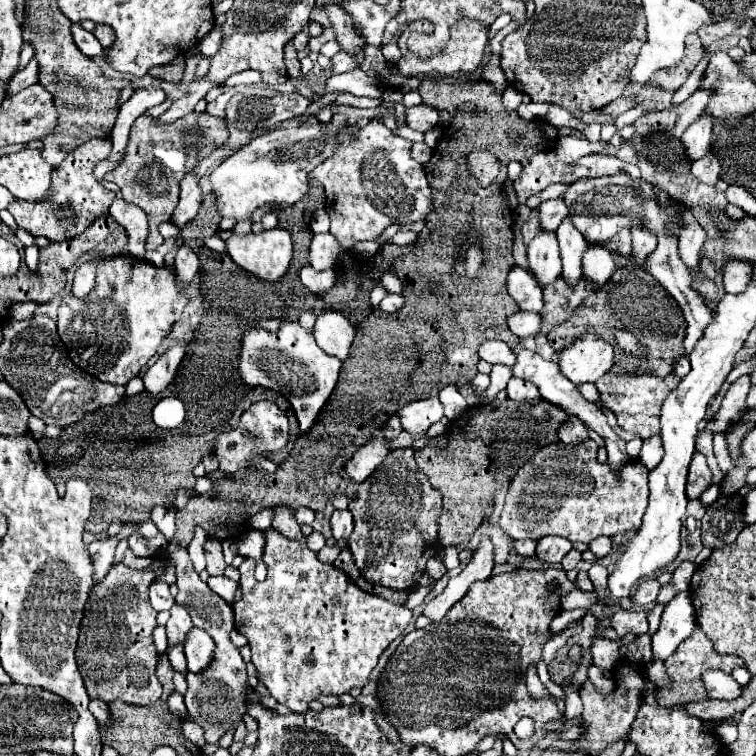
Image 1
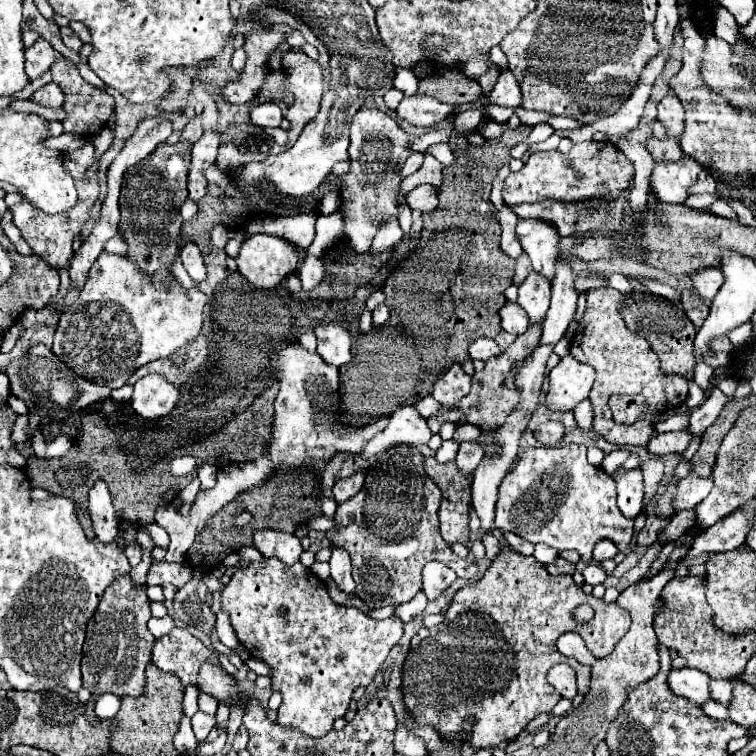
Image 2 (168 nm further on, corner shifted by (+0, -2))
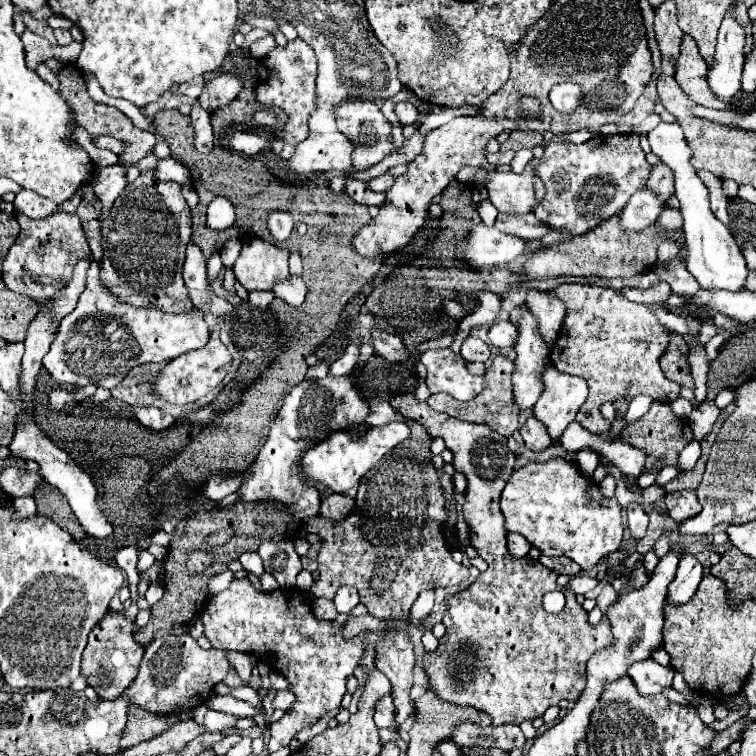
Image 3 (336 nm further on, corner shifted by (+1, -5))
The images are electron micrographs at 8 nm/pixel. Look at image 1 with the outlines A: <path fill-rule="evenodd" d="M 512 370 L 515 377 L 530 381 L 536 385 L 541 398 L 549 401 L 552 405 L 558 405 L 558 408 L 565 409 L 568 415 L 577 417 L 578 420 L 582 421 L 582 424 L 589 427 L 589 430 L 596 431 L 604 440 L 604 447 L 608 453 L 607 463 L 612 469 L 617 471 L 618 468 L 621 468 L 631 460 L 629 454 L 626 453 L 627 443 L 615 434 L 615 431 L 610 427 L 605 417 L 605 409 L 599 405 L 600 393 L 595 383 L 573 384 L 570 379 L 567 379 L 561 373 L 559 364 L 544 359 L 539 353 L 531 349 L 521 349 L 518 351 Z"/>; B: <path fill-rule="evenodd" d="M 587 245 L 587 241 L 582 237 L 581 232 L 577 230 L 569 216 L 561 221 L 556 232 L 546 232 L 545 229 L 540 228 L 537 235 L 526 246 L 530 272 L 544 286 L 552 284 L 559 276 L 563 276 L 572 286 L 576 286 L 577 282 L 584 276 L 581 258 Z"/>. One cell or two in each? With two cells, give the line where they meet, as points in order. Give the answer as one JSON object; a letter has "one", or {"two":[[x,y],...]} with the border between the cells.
{"A":{"two":[[576,384],[576,390],[582,396],[598,404]]},"B":{"two":[[556,232],[557,247],[561,260],[561,275]]}}

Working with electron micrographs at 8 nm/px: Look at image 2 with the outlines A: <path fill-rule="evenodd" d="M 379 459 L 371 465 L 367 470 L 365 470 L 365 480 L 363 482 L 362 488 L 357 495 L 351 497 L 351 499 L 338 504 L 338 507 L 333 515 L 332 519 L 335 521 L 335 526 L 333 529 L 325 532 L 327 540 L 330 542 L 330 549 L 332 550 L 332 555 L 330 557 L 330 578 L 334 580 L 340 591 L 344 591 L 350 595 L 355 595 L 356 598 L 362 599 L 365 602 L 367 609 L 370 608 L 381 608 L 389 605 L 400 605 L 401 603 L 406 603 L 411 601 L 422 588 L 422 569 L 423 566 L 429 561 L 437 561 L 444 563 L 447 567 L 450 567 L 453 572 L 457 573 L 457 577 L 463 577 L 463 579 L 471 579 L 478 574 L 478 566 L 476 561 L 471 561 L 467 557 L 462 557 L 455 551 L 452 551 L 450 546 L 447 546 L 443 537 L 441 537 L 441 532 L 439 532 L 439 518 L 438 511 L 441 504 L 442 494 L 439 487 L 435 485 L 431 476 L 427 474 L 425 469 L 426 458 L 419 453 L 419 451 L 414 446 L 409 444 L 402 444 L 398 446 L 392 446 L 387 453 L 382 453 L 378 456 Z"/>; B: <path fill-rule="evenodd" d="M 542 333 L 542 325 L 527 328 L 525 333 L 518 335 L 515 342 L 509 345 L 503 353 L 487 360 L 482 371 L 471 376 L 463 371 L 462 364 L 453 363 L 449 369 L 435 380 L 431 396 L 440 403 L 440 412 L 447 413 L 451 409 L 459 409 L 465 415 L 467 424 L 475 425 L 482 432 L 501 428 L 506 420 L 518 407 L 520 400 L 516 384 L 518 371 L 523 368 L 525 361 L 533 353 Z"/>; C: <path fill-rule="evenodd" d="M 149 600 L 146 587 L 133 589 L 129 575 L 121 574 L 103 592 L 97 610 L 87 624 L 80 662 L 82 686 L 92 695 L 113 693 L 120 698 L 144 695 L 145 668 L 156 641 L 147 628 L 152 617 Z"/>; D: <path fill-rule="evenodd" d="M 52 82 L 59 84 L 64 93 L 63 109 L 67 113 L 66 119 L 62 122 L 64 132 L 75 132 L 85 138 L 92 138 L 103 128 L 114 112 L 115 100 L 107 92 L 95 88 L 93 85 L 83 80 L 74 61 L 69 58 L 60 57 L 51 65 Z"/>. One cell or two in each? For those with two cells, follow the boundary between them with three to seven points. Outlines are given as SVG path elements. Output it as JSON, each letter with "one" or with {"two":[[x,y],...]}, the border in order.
{"A":{"two":[[331,549],[334,546],[338,546],[349,555],[351,575],[355,584],[355,594]]},"B":{"two":[[472,376],[471,386],[466,394],[451,405],[440,404]]},"C":"one","D":"one"}

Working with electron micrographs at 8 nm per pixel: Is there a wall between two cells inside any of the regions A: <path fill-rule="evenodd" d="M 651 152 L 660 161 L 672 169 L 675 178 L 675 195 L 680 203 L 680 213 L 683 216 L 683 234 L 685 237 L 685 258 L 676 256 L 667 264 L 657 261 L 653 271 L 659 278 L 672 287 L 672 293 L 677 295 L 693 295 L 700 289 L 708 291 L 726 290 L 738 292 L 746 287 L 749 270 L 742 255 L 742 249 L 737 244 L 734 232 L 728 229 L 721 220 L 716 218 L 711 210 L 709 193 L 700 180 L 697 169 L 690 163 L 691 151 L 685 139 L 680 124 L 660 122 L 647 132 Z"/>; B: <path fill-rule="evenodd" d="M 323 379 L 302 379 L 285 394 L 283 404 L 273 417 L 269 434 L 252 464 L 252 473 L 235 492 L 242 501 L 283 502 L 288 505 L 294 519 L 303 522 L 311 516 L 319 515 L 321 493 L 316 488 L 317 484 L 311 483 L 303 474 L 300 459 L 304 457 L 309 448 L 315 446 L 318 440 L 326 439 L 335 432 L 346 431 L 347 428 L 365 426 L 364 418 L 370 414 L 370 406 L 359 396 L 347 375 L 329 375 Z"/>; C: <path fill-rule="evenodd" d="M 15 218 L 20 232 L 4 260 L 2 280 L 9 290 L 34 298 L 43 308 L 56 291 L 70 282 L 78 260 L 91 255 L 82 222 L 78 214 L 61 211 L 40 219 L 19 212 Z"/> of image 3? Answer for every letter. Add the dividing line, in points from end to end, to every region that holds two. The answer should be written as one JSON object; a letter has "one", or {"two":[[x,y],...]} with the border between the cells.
{"A":{"two":[[684,258],[685,267],[701,288]]},"B":"one","C":"one"}

